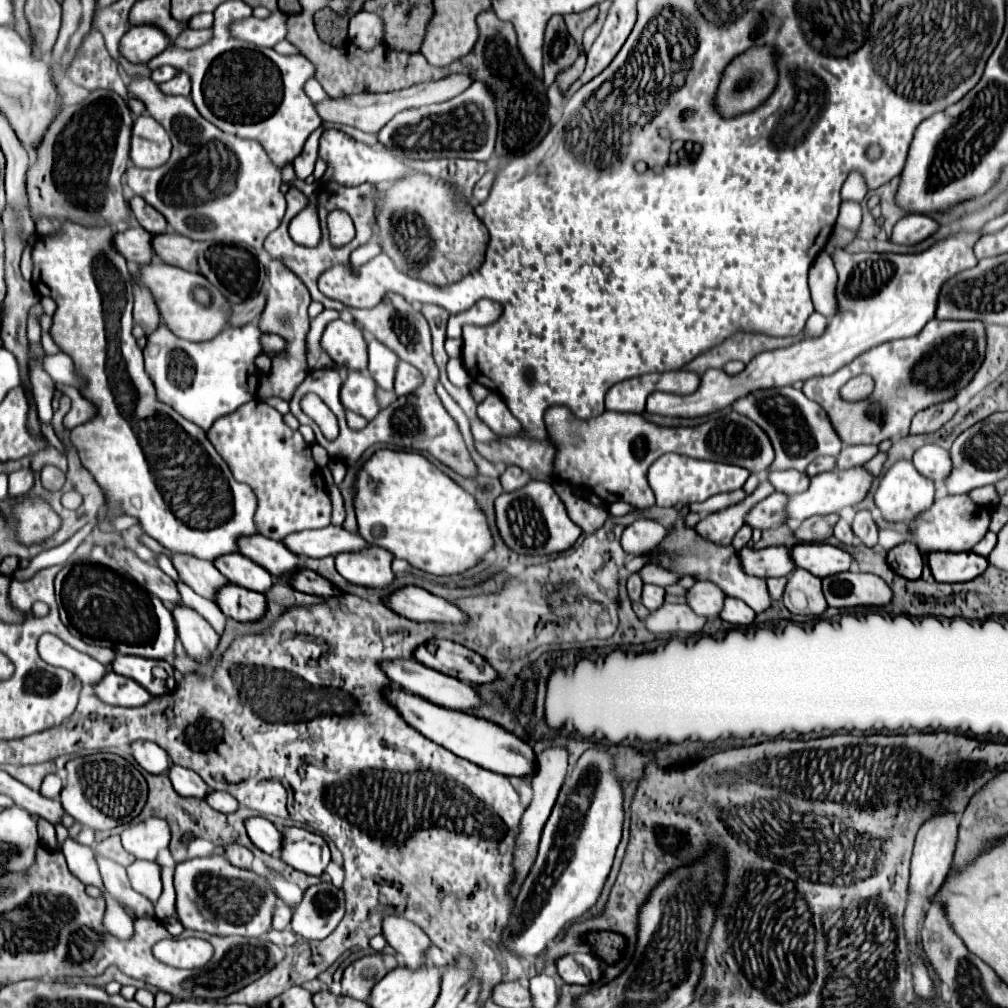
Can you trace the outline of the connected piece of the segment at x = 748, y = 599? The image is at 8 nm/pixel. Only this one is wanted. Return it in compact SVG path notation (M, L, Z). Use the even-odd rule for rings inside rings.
M684 508L680 510L680 516L676 518L672 528L668 530L666 538L654 550L638 554L638 556L646 556L646 558L650 558L648 564L662 566L678 576L694 576L696 580L710 580L716 586L720 586L726 596L734 596L734 598L744 600L752 610L756 610L756 614L764 612L770 606L770 594L766 590L766 582L762 578L750 576L742 570L740 556L736 554L736 548L732 544L730 546L714 544L712 540L700 536L694 528L686 526Z

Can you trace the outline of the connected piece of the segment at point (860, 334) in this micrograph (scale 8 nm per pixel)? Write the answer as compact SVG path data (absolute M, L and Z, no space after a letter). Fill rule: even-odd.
M980 230L976 232L958 232L944 240L938 240L934 246L920 254L876 254L876 252L860 252L848 254L838 250L832 260L838 272L836 284L836 302L838 310L828 320L828 326L822 336L804 338L792 346L776 348L770 352L762 352L752 358L744 372L738 376L726 376L722 370L708 370L702 376L700 388L690 396L674 396L666 392L652 392L646 400L646 412L650 414L666 414L666 416L702 416L714 410L730 406L736 398L756 390L756 388L772 388L772 386L788 386L796 380L808 380L820 374L832 374L840 366L846 366L862 352L870 350L876 344L916 336L928 320L936 314L938 294L942 284L956 276L962 270L976 266L976 258L972 254L974 242L980 238Z

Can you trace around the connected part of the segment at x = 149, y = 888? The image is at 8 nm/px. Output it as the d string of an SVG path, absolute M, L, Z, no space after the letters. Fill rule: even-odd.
M136 860L126 868L126 872L128 872L128 880L136 892L144 894L146 898L152 898L152 902L158 900L158 896L162 892L162 878L160 878L162 868L156 862Z

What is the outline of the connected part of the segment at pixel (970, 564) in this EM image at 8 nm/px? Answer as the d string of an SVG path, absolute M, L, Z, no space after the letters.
M974 552L928 554L928 564L936 582L968 582L984 574L988 560Z

